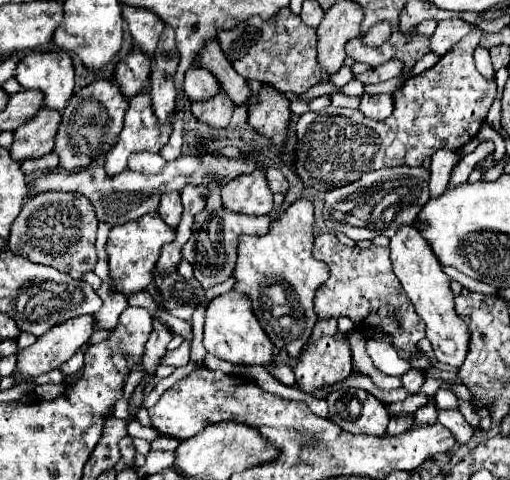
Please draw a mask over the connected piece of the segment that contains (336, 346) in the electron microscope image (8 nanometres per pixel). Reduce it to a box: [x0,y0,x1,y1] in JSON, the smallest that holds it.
[295,332,353,394]

